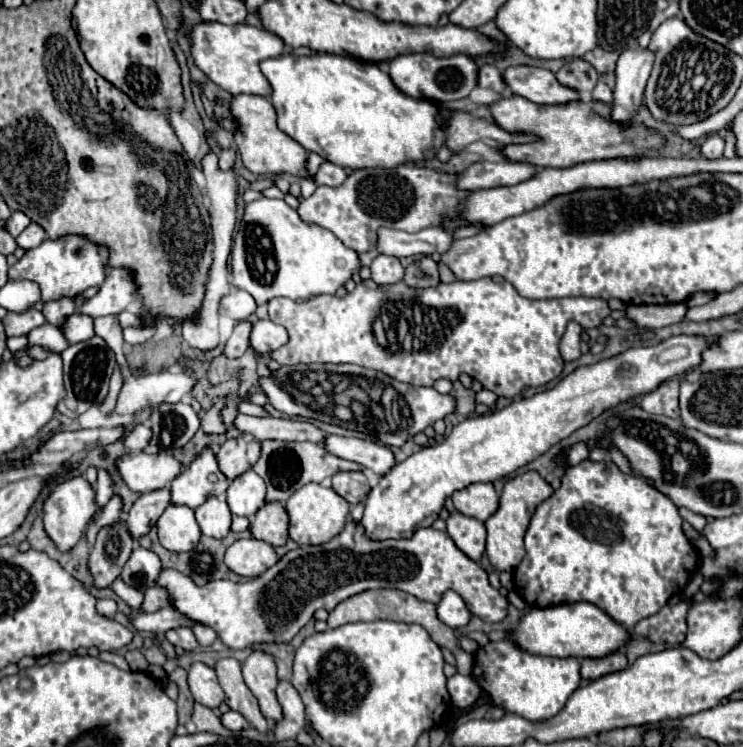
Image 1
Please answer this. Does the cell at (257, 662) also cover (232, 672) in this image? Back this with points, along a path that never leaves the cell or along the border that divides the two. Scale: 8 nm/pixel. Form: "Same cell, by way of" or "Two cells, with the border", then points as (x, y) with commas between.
Two cells, with the border (241, 665), (244, 681), (248, 689), (252, 691), (254, 697), (258, 700), (262, 715), (271, 725)

